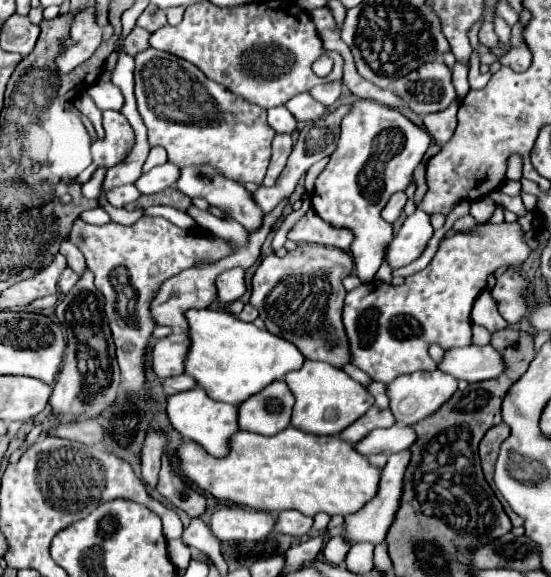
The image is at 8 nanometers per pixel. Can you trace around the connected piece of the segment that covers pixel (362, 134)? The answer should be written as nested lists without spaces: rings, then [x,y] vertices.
[[[359,99],[353,103],[351,113],[343,117],[337,151],[329,157],[329,165],[317,177],[311,201],[315,213],[323,221],[353,231],[355,239],[349,251],[357,269],[355,273],[363,283],[373,281],[383,263],[385,249],[393,239],[391,223],[383,221],[379,213],[393,193],[409,187],[413,171],[421,163],[429,145],[431,137],[425,129],[417,127],[397,109],[375,101]]]

